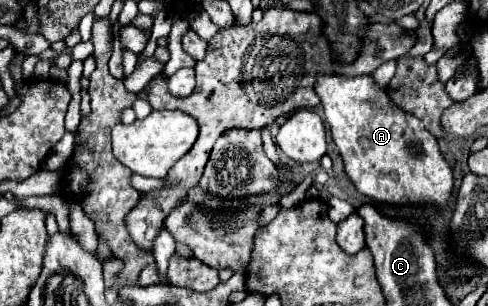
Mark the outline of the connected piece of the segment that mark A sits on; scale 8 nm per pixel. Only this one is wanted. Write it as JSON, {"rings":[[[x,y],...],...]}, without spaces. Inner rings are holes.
{"rings":[[[318,74],[316,94],[322,100],[324,116],[344,160],[346,174],[358,192],[388,206],[444,206],[450,200],[454,188],[452,168],[440,154],[436,138],[416,116],[396,108],[388,94],[374,84],[372,76],[344,78]]]}

